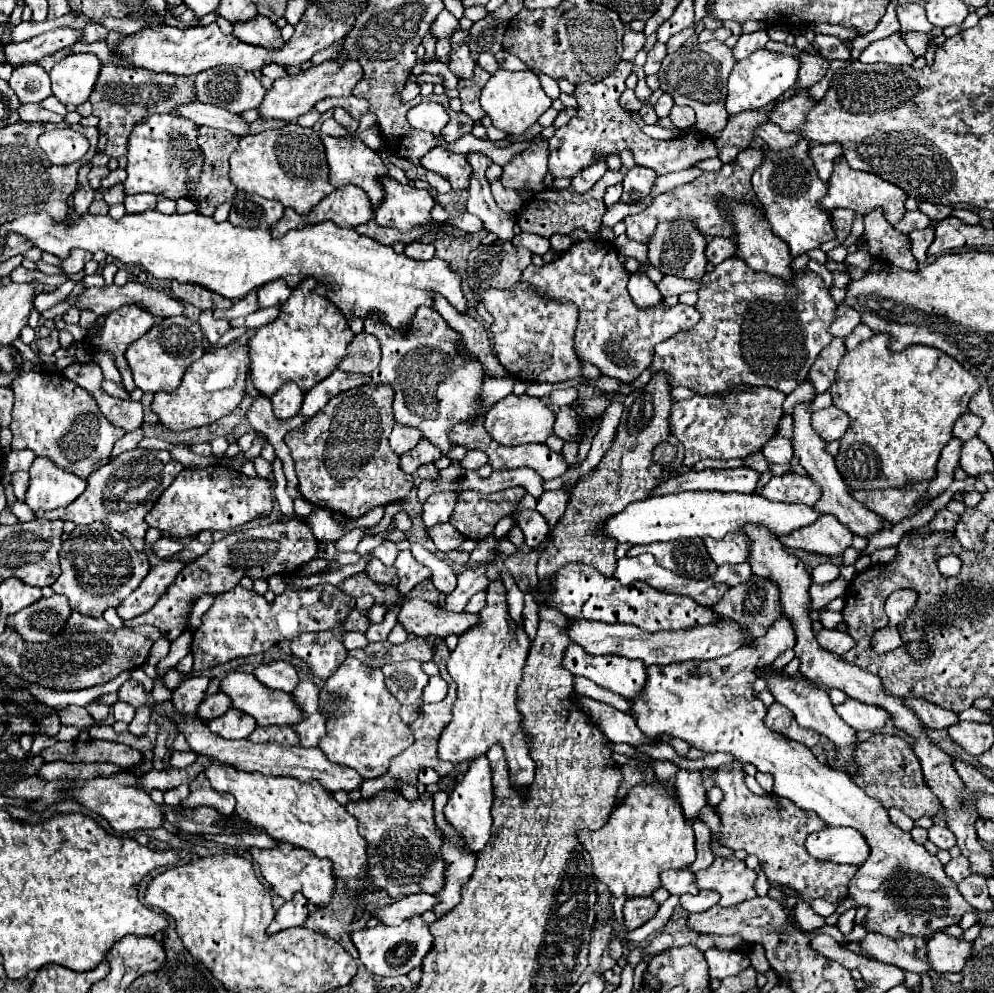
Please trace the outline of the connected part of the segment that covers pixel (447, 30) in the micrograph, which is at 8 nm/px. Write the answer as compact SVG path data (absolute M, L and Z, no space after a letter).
M444 10L444 12L438 14L436 22L432 24L432 34L434 34L436 38L446 38L446 36L450 36L450 34L459 27L459 21L456 20L448 10Z

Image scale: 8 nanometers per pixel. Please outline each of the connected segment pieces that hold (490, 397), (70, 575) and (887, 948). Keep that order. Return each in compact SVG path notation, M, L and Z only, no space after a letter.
M504 376L504 378L488 378L484 382L484 390L482 390L482 412L486 412L494 402L500 400L500 396L508 396L512 392L514 386L514 378Z
M102 522L76 526L60 550L62 574L52 584L56 594L64 594L70 600L70 608L92 618L102 618L106 608L116 608L130 592L144 580L150 570L150 562L144 552L138 552L128 538L120 532L104 526Z
M868 932L860 940L860 948L870 958L886 964L894 964L910 972L928 972L926 962L926 940L924 938L884 938L884 934Z

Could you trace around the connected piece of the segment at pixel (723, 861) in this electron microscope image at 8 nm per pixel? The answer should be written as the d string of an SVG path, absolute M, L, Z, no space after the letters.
M736 856L714 858L712 866L696 872L696 884L700 890L718 892L720 906L734 906L756 896L756 872L750 870Z

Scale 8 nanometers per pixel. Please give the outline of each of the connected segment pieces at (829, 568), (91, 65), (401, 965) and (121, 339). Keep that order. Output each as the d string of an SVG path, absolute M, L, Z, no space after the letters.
M818 564L816 568L810 570L810 576L814 582L828 582L840 576L840 568L834 564Z
M70 54L50 70L52 94L62 104L82 104L88 100L100 72L100 60L94 54Z
M420 916L406 918L400 926L386 926L378 924L374 928L362 928L352 932L352 942L358 948L360 962L378 976L402 976L408 974L412 968L422 964L422 958L432 948L432 934L428 924Z
M122 306L114 310L112 314L106 314L104 326L98 330L96 336L90 338L92 352L112 352L114 354L116 368L120 370L124 378L124 388L128 392L132 392L136 384L132 380L132 372L126 364L124 352L134 340L138 340L144 332L148 332L160 320L162 318L148 314L148 310L140 306Z

